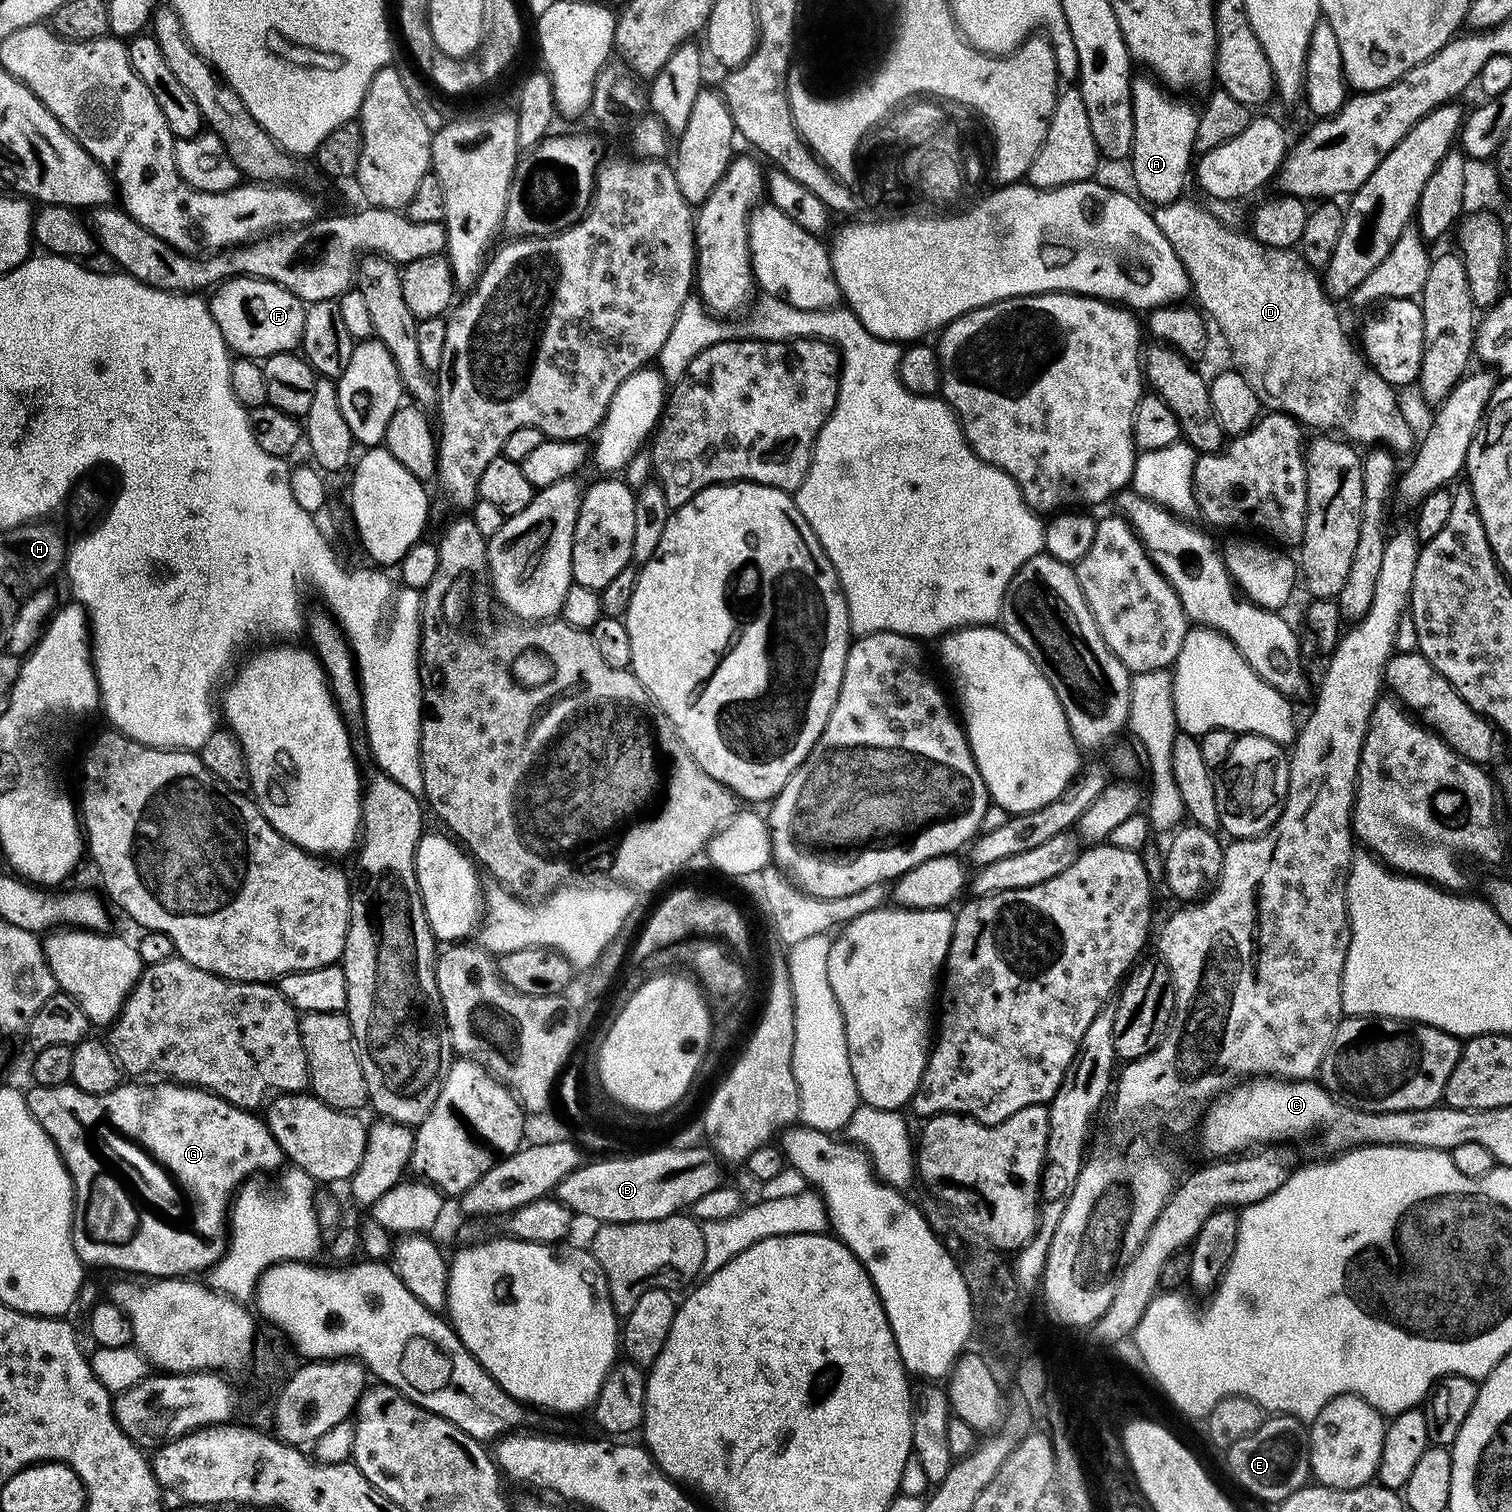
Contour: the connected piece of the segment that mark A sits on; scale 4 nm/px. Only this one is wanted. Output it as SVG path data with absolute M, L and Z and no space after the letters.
M1137 75L1132 82L1132 180L1136 183L1135 191L1149 205L1159 206L1181 199L1183 192L1180 191L1183 190L1184 183L1190 180L1194 168L1198 112L1195 107L1192 109L1180 100L1172 100L1173 93L1167 87L1161 86L1151 75L1143 75Z

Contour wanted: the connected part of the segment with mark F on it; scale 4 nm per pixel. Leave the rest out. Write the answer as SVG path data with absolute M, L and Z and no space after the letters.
M234 276L223 281L208 300L208 309L212 311L214 322L218 322L218 330L222 330L222 338L229 349L237 357L248 357L257 362L264 361L270 354L301 347L305 307L305 301L290 294L290 290L281 284L253 276Z

